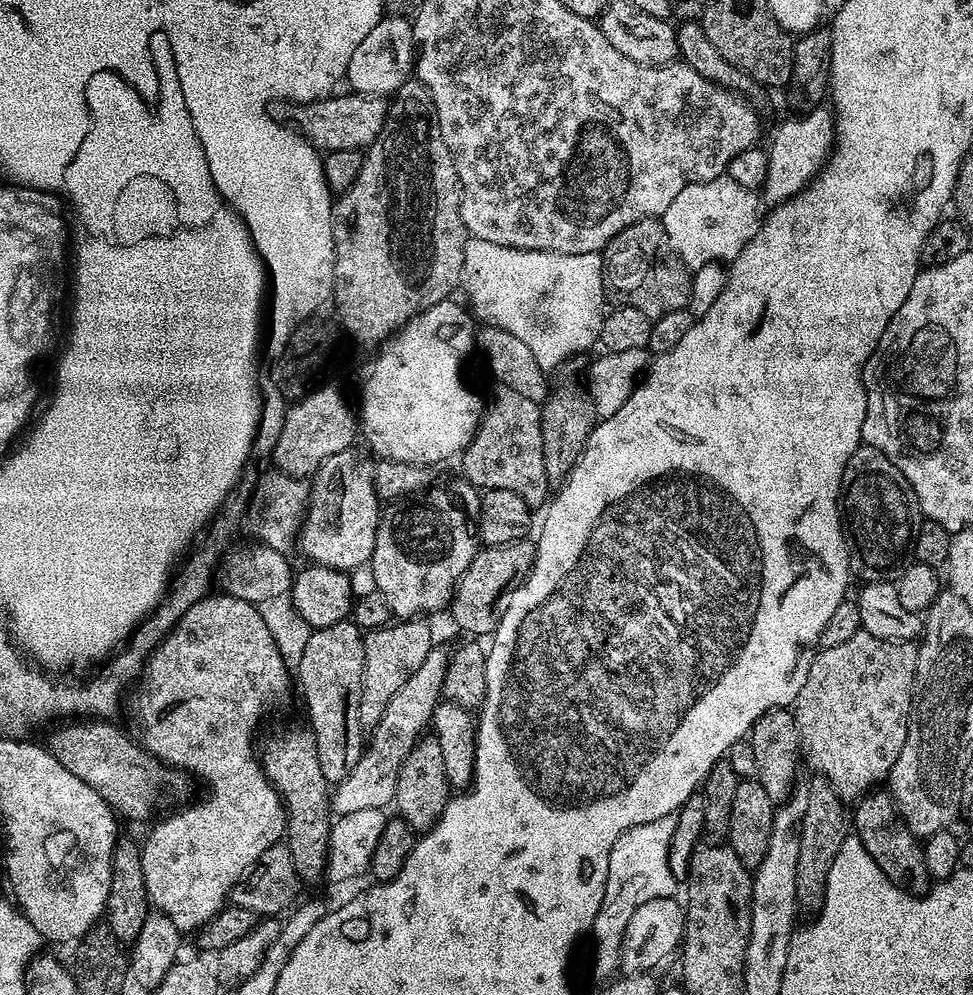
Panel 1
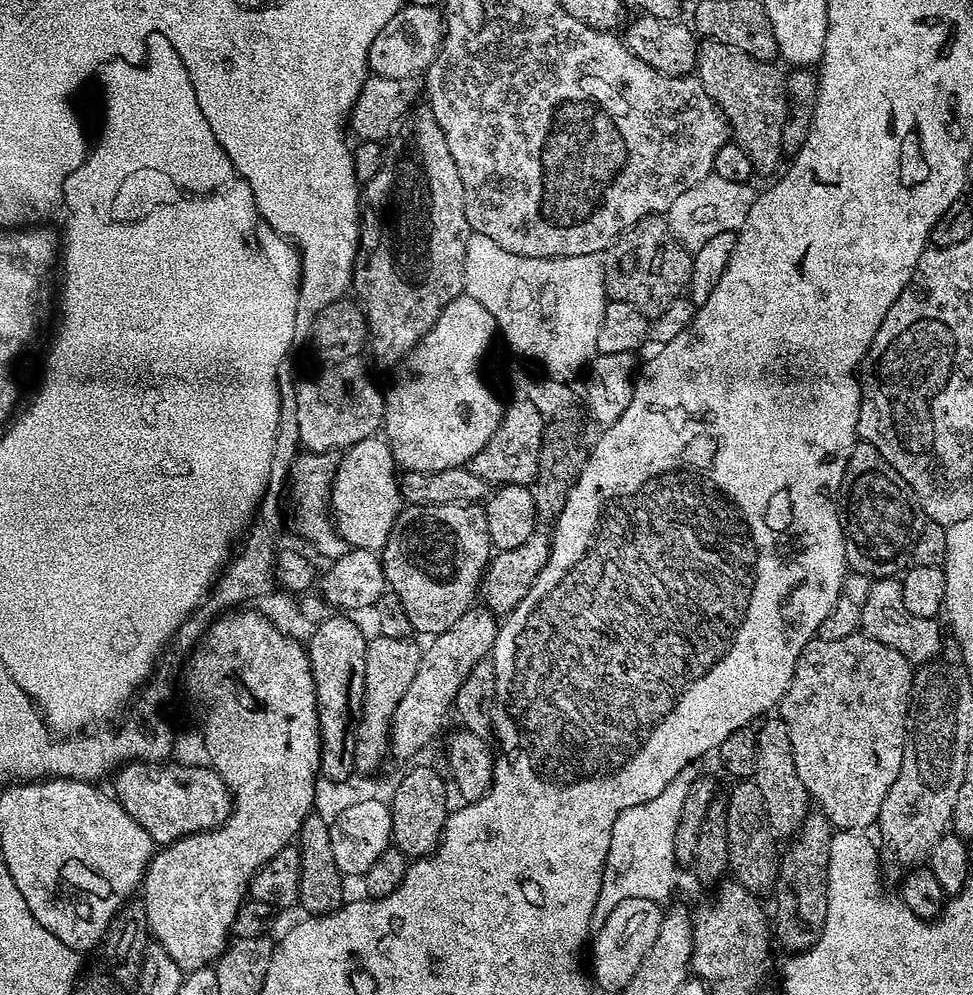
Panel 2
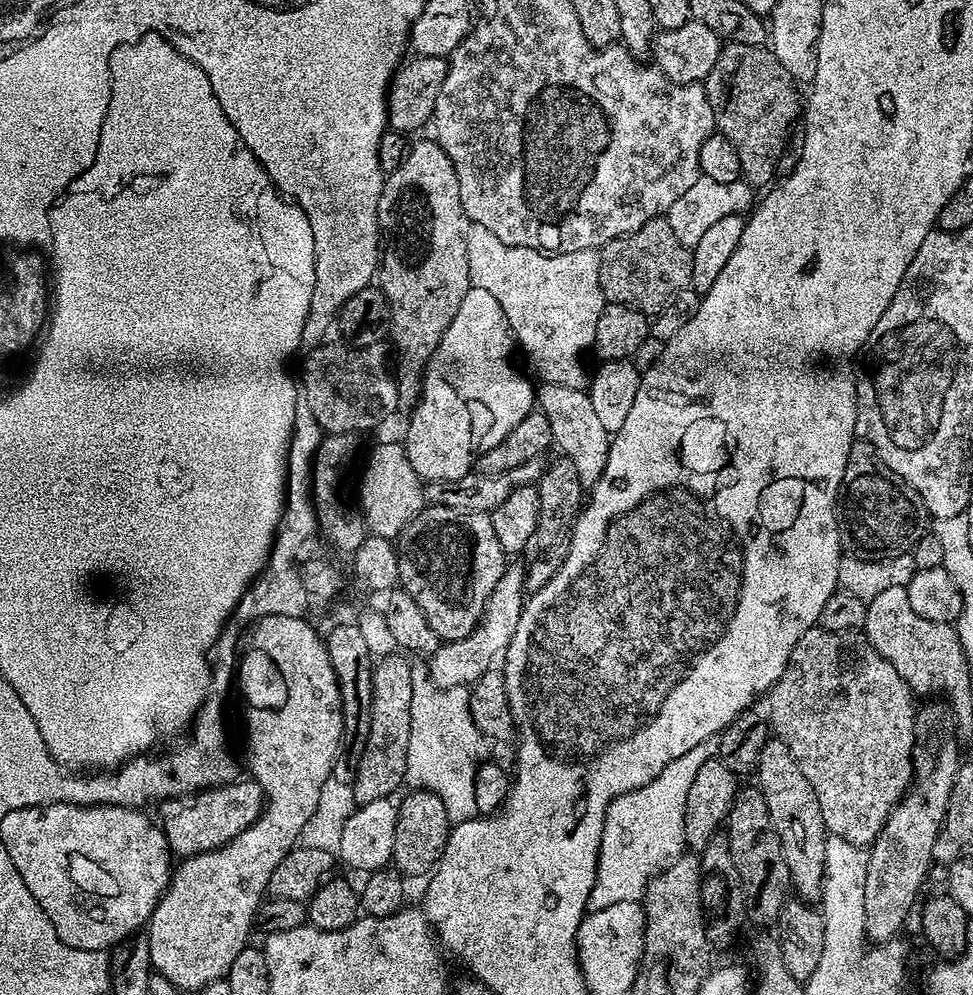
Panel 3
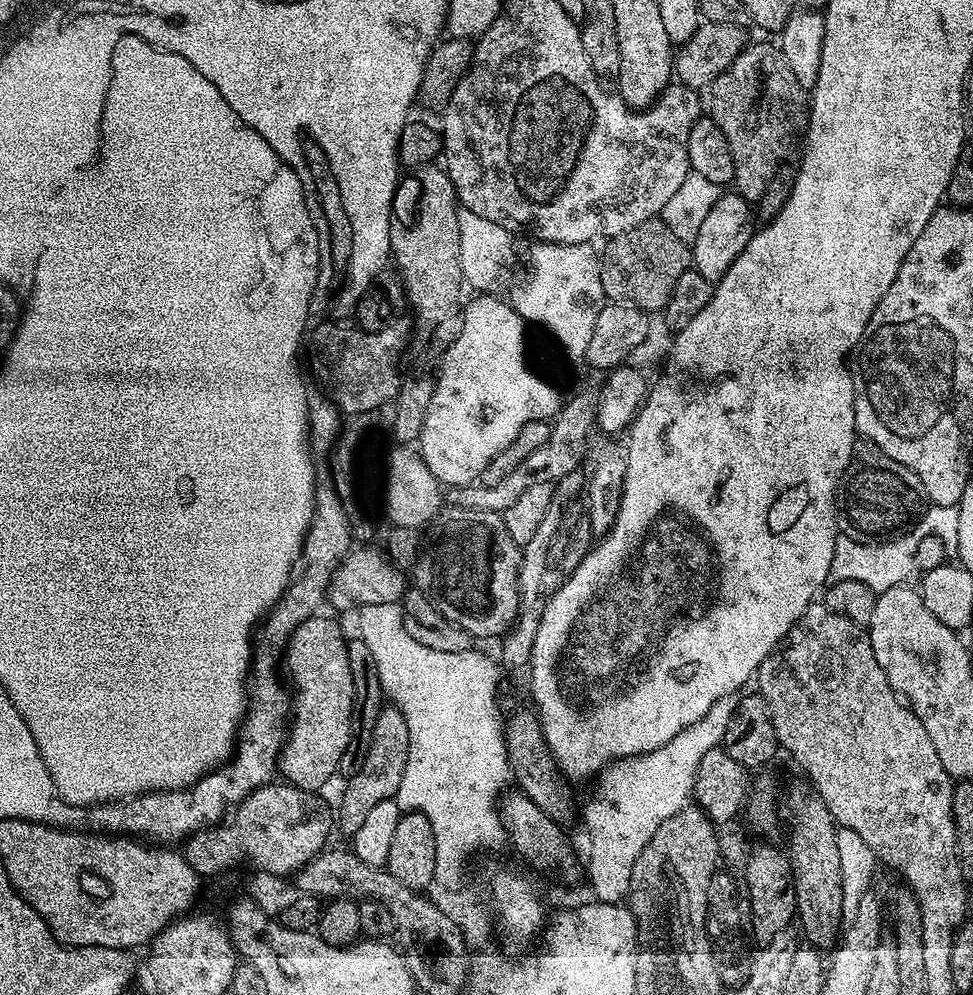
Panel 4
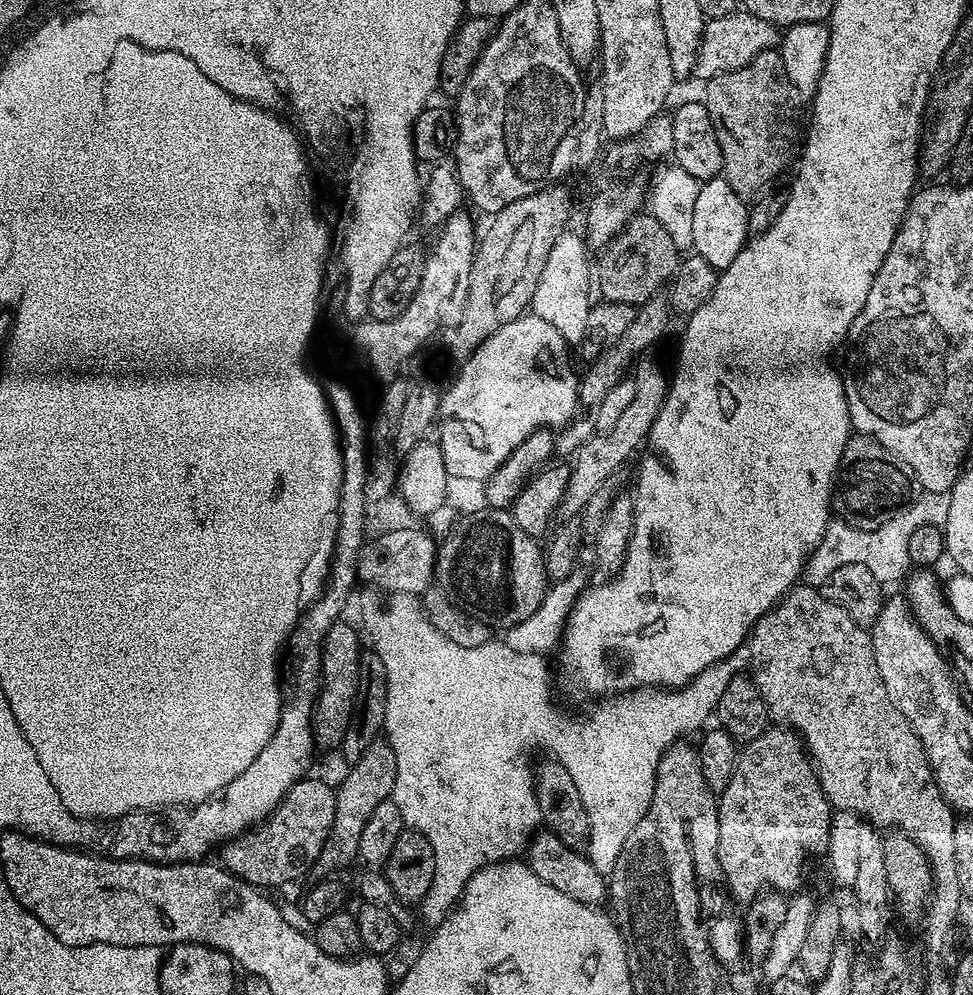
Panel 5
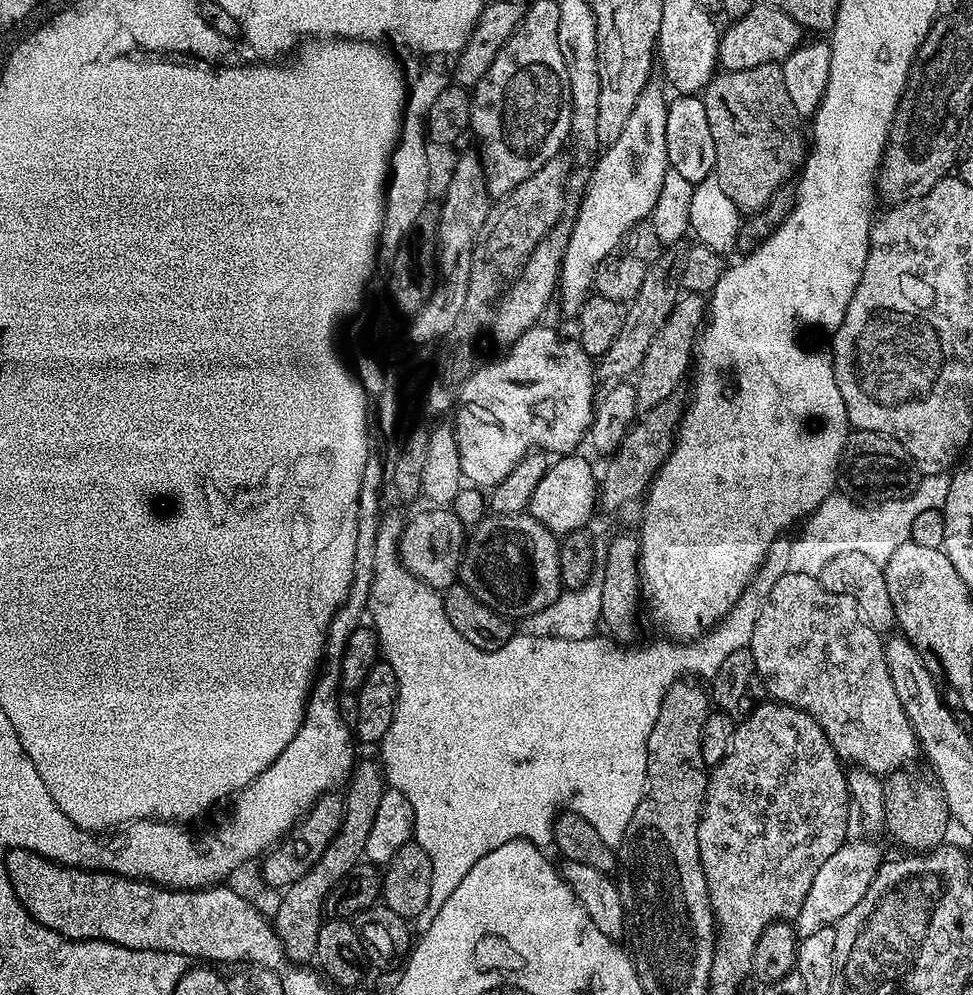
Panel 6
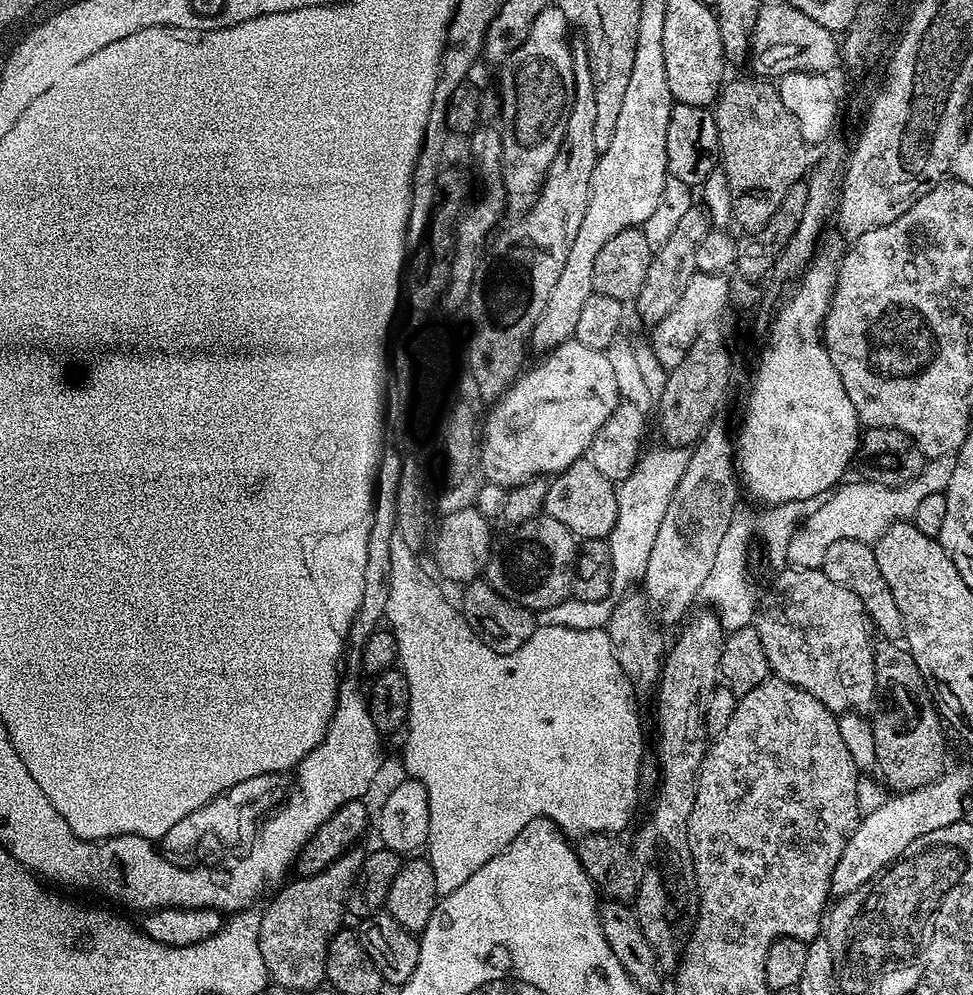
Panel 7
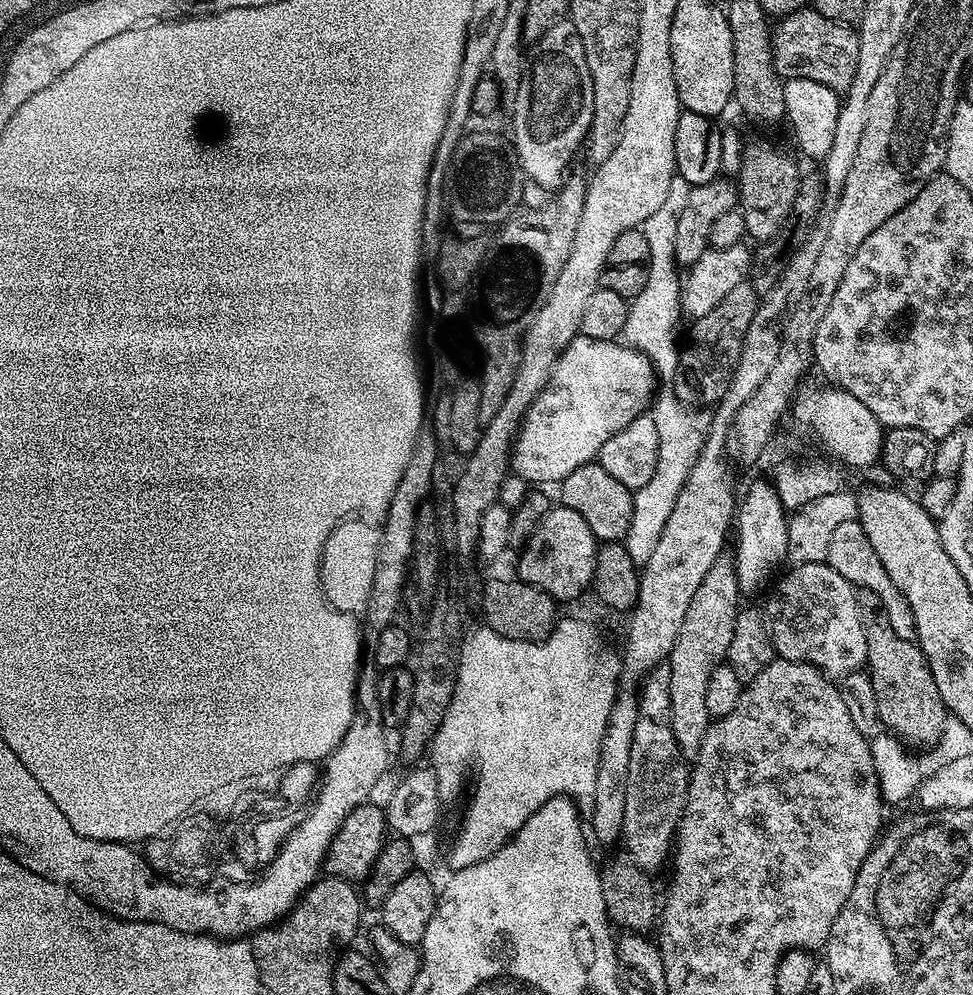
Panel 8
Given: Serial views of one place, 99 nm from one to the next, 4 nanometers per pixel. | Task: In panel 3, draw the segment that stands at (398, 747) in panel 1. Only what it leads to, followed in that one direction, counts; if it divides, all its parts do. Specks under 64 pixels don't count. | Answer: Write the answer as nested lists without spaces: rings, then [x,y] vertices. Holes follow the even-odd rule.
[[[509,563],[504,569],[502,578],[498,578],[498,586],[494,586],[488,605],[484,607],[484,616],[476,629],[466,634],[466,638],[441,643],[438,651],[431,653],[430,675],[433,684],[439,688],[471,686],[478,678],[482,678],[482,674],[489,672],[510,646],[510,638],[514,638],[514,630],[518,630],[518,618],[522,618],[525,599],[525,565]]]

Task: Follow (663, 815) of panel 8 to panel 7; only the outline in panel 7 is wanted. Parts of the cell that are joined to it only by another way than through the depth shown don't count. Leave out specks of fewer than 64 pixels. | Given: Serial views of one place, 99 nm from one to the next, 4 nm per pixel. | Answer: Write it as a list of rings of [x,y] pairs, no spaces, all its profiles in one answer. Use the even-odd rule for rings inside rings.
[[[643,591],[629,592],[632,592],[629,596],[615,601],[606,631],[614,646],[614,658],[618,658],[618,666],[622,666],[624,673],[632,679],[632,687],[640,694],[651,693],[660,683],[660,669],[664,667],[666,655],[666,640],[664,644],[664,636],[656,629],[657,621],[649,609]]]

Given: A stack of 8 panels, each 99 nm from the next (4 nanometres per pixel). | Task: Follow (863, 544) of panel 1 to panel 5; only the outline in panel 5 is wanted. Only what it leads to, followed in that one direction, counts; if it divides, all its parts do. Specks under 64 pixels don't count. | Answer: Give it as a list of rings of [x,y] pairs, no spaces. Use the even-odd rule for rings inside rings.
[[[849,435],[834,481],[834,508],[839,519],[851,528],[869,532],[897,510],[905,507],[917,491],[916,475],[902,458],[898,458],[882,442],[869,436]]]

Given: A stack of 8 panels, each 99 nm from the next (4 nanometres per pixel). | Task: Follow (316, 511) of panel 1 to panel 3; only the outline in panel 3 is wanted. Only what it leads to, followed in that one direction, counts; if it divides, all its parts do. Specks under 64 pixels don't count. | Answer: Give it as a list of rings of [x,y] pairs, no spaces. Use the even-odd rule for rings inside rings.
[[[403,443],[380,444],[368,456],[368,465],[360,476],[360,506],[367,531],[387,540],[400,535],[401,530],[425,508],[424,484],[414,470]]]

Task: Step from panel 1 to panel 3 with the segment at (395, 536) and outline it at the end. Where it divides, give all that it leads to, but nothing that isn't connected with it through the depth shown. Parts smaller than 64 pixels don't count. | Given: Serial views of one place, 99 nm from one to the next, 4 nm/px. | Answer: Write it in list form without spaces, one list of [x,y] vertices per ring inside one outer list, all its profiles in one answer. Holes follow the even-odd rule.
[[[437,504],[425,506],[408,525],[395,537],[396,557],[398,558],[398,584],[414,602],[418,602],[418,610],[426,614],[426,622],[430,622],[430,630],[440,636],[441,641],[461,640],[476,629],[484,616],[484,607],[488,605],[494,586],[498,586],[498,578],[502,578],[506,567],[506,553],[494,534],[492,518],[486,512],[467,512],[466,510],[450,510]]]

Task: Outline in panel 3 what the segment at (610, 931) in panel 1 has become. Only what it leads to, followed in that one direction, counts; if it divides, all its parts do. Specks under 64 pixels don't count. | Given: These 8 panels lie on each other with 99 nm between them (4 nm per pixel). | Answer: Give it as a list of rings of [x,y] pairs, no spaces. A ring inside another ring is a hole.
[[[719,736],[694,746],[682,758],[674,758],[658,778],[646,786],[621,796],[615,796],[604,815],[602,842],[596,867],[596,881],[588,899],[588,912],[606,910],[614,902],[623,900],[643,901],[648,884],[658,873],[679,860],[685,851],[684,819],[686,797],[701,766],[713,759],[720,751]]]

